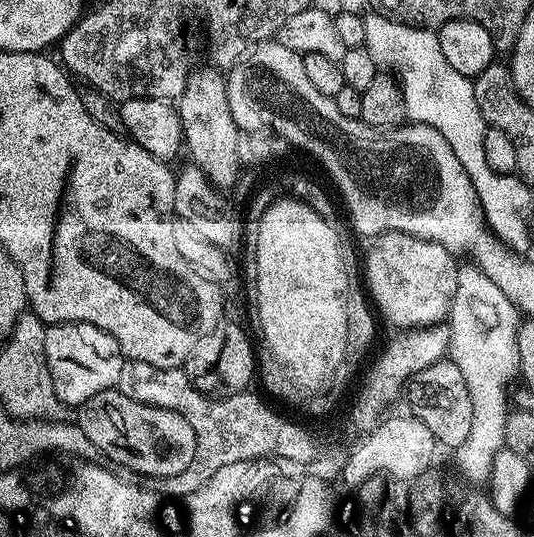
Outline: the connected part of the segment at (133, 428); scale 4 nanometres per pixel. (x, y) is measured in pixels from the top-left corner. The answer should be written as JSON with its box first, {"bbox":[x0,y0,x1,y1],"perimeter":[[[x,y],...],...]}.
{"bbox":[77,389,189,479],"perimeter":[[[112,389],[81,404],[77,409],[77,426],[97,445],[104,460],[125,465],[136,476],[164,479],[185,473],[189,462],[189,428],[185,417],[173,409],[145,405]]]}

